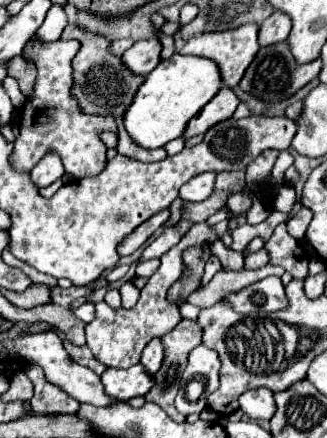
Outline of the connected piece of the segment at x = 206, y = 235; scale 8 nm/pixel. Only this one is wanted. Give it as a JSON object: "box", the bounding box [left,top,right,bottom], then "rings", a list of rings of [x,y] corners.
{"box":[85,223,217,369],"rings":[[[195,223],[183,237],[181,241],[169,249],[163,257],[161,257],[161,265],[159,269],[149,277],[147,285],[141,291],[141,297],[137,301],[135,307],[131,309],[111,309],[107,303],[95,303],[97,307],[97,315],[91,323],[87,323],[85,333],[87,333],[87,347],[93,351],[93,355],[107,367],[117,367],[117,369],[129,369],[133,367],[139,357],[141,357],[141,349],[153,339],[153,337],[163,337],[167,331],[171,331],[179,321],[181,321],[181,313],[177,305],[171,305],[165,295],[167,289],[173,285],[173,281],[177,281],[181,275],[181,259],[183,259],[183,251],[189,249],[191,245],[203,245],[201,239],[207,239],[207,243],[213,243],[217,239],[215,231],[205,225],[205,223]]]}

